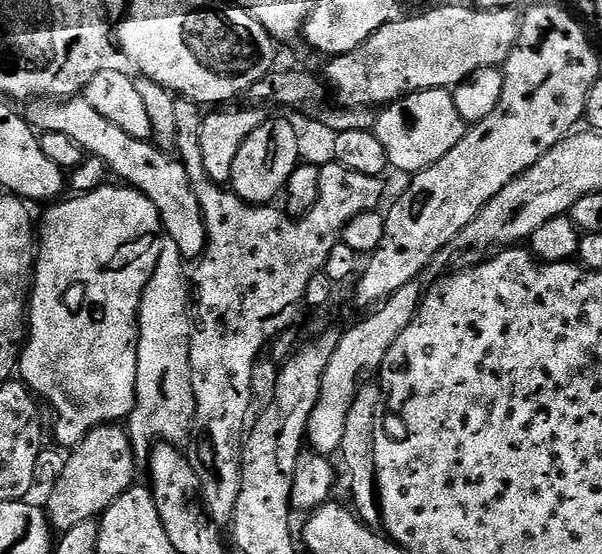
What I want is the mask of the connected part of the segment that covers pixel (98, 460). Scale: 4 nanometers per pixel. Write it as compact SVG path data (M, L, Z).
M117 424L97 426L70 454L45 503L46 517L54 531L60 533L103 514L107 507L136 483L135 476L139 469L128 431Z

